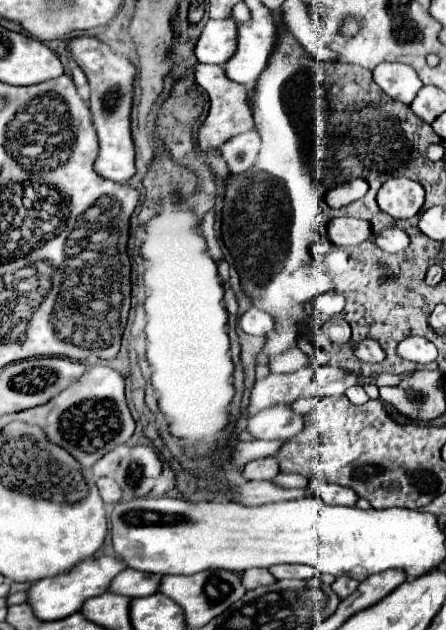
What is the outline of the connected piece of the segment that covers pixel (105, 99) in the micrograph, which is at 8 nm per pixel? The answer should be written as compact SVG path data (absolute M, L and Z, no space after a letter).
M85 36L75 38L69 44L71 56L85 72L91 98L89 110L91 120L99 136L99 156L95 160L95 172L107 180L127 184L135 176L135 148L131 140L131 106L133 106L133 80L135 80L135 66L129 58L115 54L107 44L97 38Z

